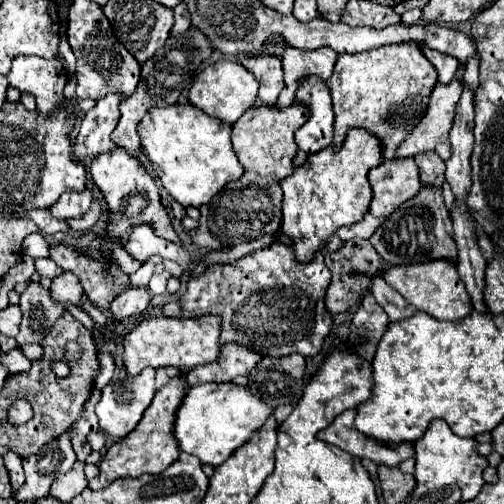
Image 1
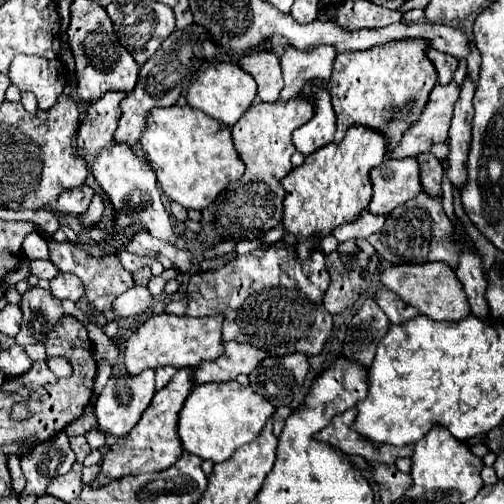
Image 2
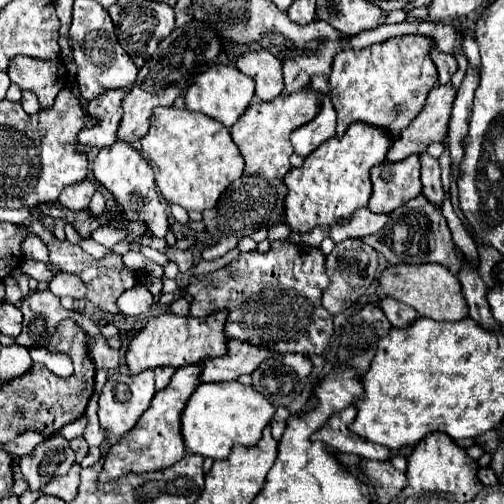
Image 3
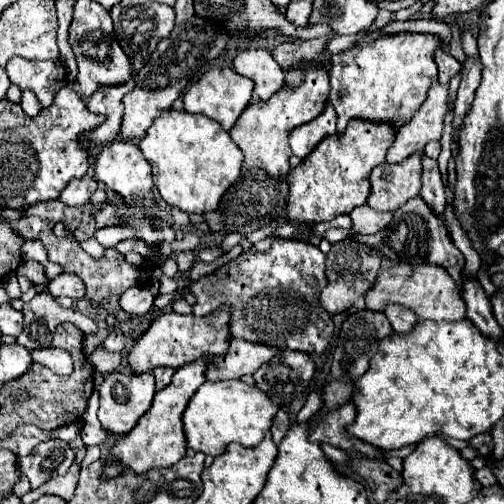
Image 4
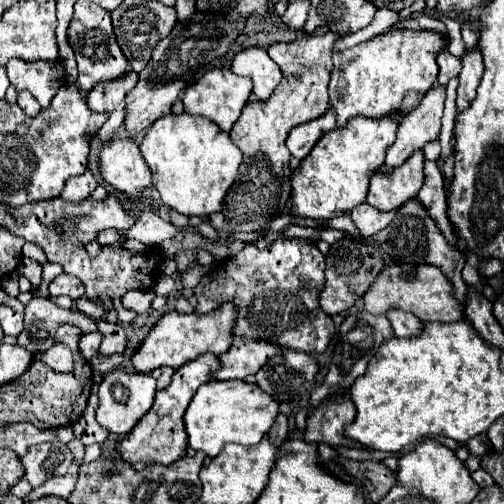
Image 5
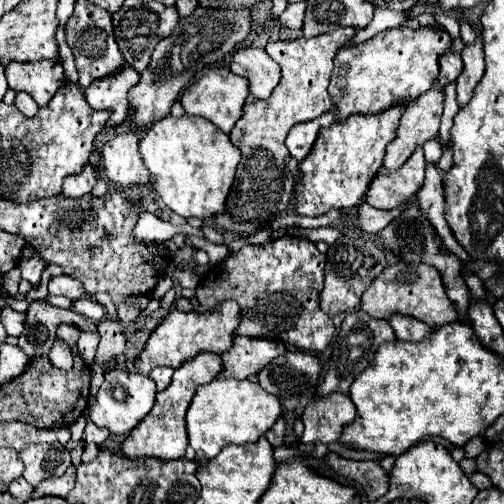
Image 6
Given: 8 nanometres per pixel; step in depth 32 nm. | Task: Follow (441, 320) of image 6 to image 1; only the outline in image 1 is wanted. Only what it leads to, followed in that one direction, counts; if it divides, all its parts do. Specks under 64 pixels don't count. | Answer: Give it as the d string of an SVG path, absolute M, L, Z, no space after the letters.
M432 260L424 264L392 266L384 272L384 280L396 288L412 306L432 314L438 320L458 320L472 312L472 300L466 294L464 282L456 272L454 260Z

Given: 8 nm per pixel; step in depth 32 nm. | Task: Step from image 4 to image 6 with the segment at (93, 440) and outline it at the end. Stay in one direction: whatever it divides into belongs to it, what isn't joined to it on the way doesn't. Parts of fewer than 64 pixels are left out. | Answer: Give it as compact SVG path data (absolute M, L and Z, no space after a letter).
M88 418L86 420L88 424L86 424L86 430L84 430L84 436L82 436L82 444L102 444L106 438L108 438L108 430L106 428L96 428L96 424L92 424L92 420Z

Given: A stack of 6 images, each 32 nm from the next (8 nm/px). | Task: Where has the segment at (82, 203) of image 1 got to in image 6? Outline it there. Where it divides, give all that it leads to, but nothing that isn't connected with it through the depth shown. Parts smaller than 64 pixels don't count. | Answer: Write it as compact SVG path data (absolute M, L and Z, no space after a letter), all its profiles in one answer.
M86 164L80 174L68 176L68 178L64 180L62 196L66 196L66 198L80 198L80 196L86 196L88 192L92 192L94 186L96 186L94 170L90 168L90 164Z

